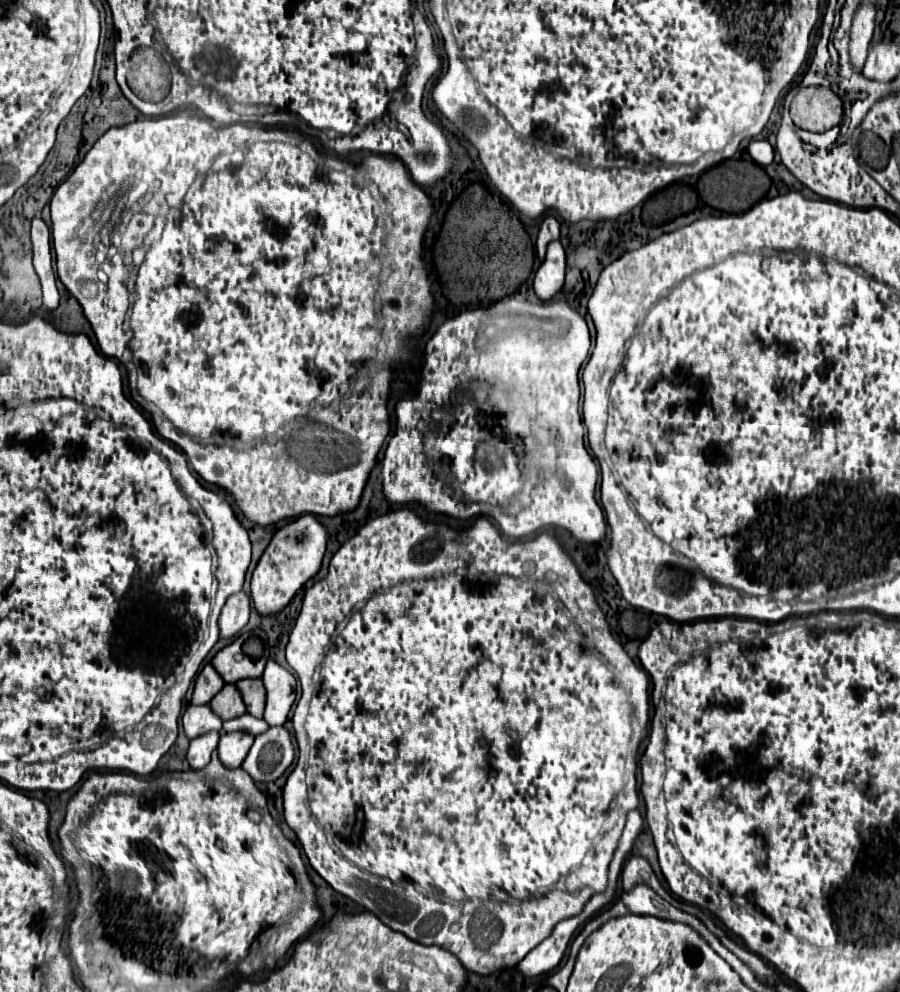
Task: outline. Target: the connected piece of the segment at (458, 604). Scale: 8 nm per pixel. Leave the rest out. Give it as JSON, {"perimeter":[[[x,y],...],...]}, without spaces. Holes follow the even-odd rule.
{"perimeter":[[[408,507],[380,515],[368,521],[336,551],[328,575],[306,591],[302,611],[286,645],[286,661],[300,679],[302,697],[292,717],[298,759],[284,785],[284,819],[296,833],[310,867],[334,891],[372,911],[384,925],[408,939],[422,945],[438,945],[454,953],[468,971],[490,975],[514,967],[552,933],[558,921],[578,915],[594,893],[606,889],[608,865],[622,835],[626,813],[640,805],[636,787],[637,751],[648,734],[650,679],[614,638],[592,587],[580,577],[578,567],[552,531],[542,531],[532,541],[510,543],[488,517],[474,519],[466,529],[454,529],[446,521],[424,519]],[[534,595],[538,595],[538,611],[534,611],[532,605]],[[344,619],[348,619],[346,627],[332,639],[332,633]],[[318,665],[318,683],[310,687],[312,673]]]}

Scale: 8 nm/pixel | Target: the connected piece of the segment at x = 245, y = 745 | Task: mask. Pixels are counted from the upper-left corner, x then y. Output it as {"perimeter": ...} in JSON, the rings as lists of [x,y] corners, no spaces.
{"perimeter":[[[224,733],[220,737],[218,745],[218,757],[224,767],[238,769],[248,755],[248,749],[252,747],[254,737],[248,733]]]}

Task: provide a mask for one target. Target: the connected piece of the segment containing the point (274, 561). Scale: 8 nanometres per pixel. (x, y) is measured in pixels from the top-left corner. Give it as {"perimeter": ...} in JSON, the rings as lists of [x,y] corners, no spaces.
{"perimeter":[[[302,515],[276,531],[252,575],[252,601],[258,615],[276,615],[292,601],[296,591],[318,573],[327,541],[326,529],[312,515]]]}

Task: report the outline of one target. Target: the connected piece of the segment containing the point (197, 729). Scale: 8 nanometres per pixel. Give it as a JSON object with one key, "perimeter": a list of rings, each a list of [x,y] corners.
{"perimeter":[[[190,705],[182,715],[182,727],[188,739],[196,739],[208,731],[220,731],[222,721],[208,705]]]}

